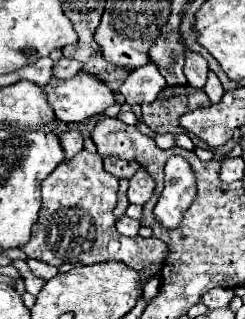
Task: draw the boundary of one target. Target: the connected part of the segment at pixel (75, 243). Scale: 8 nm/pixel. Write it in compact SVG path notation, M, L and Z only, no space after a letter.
M82 149L76 157L60 163L50 177L42 181L42 207L40 219L32 227L32 239L22 251L42 263L48 265L64 265L64 263L108 263L118 261L136 271L142 267L164 261L168 247L152 237L124 237L116 231L114 225L114 207L116 207L116 191L118 179L104 171L102 157L92 155Z

